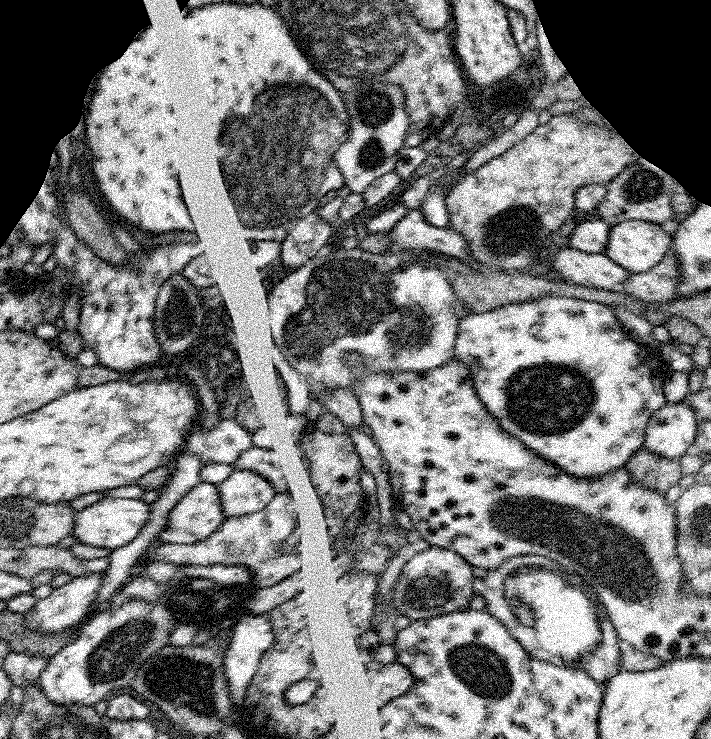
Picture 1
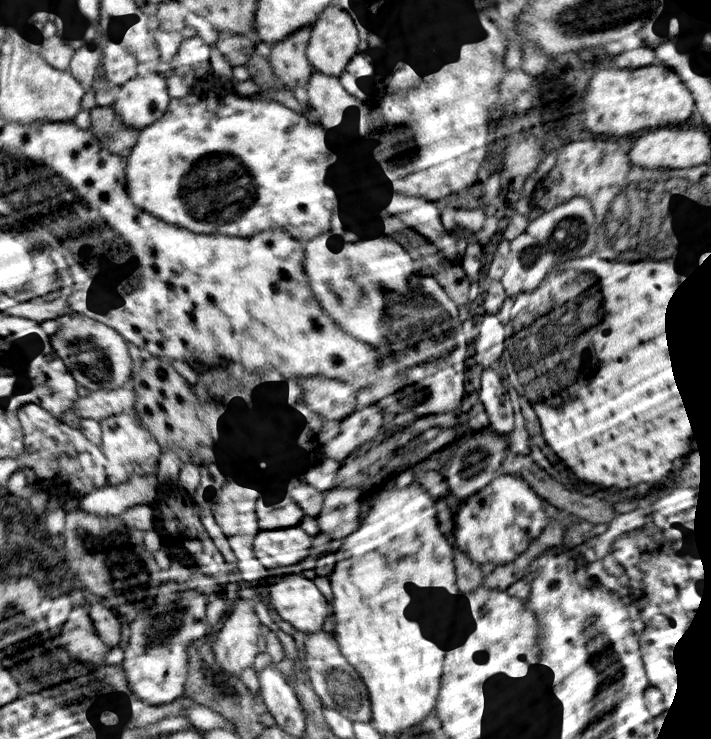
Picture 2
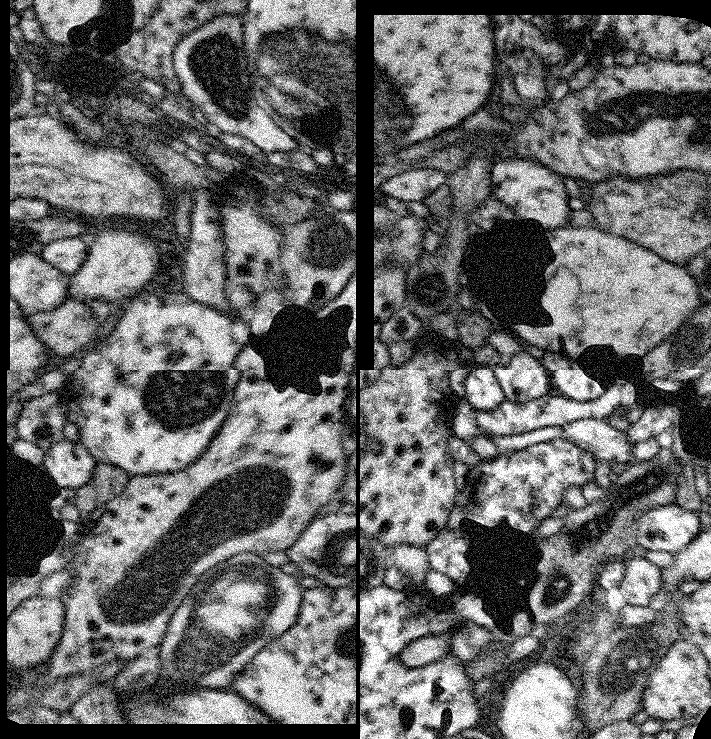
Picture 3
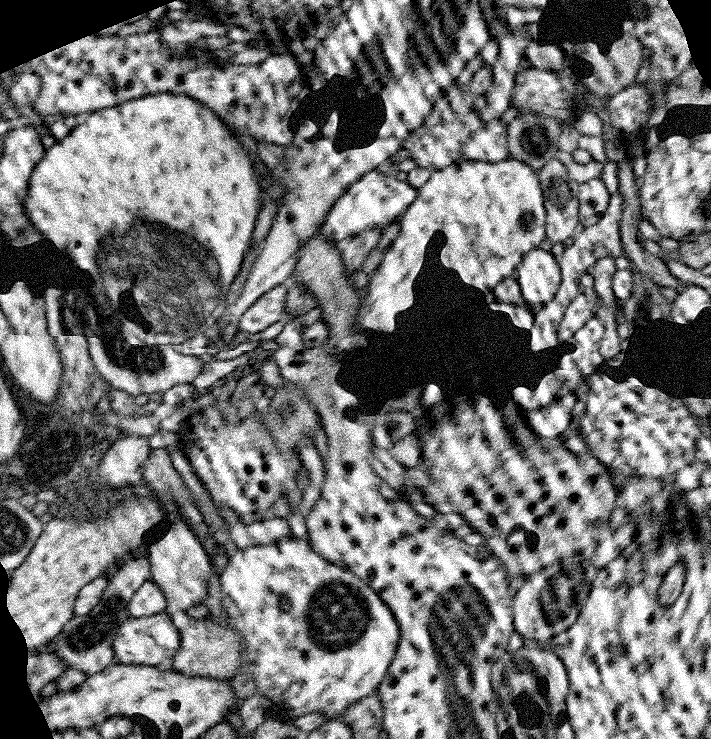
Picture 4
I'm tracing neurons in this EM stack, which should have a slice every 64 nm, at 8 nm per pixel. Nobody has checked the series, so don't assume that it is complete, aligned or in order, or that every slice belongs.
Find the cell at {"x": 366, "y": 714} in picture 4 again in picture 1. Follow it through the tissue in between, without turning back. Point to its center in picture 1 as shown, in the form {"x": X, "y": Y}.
{"x": 653, "y": 471}

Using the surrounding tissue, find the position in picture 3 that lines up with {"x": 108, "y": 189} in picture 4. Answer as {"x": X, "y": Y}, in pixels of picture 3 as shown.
{"x": 346, "y": 7}

